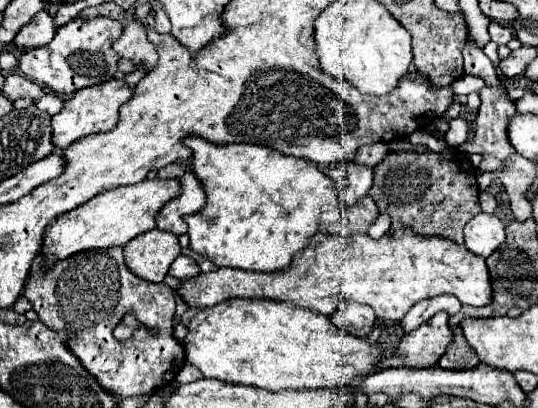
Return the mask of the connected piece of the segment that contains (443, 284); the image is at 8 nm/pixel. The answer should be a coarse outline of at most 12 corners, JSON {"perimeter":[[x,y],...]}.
{"perimeter":[[412,229],[316,233],[284,271],[182,281],[188,307],[236,297],[400,321],[450,293],[492,303],[482,257]]}

